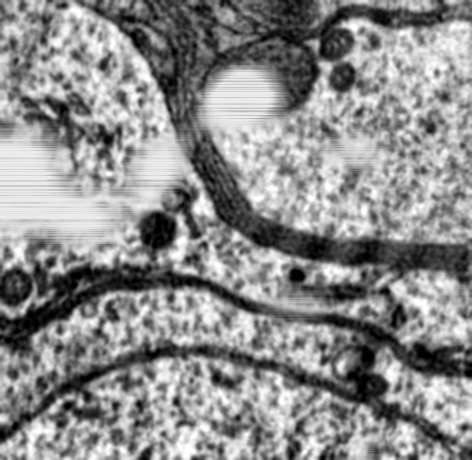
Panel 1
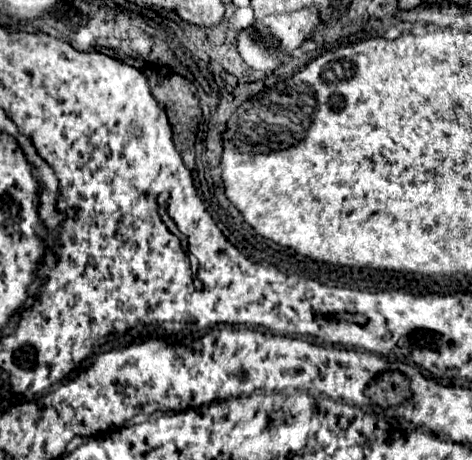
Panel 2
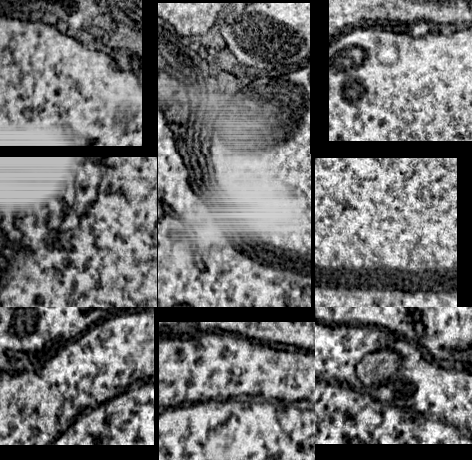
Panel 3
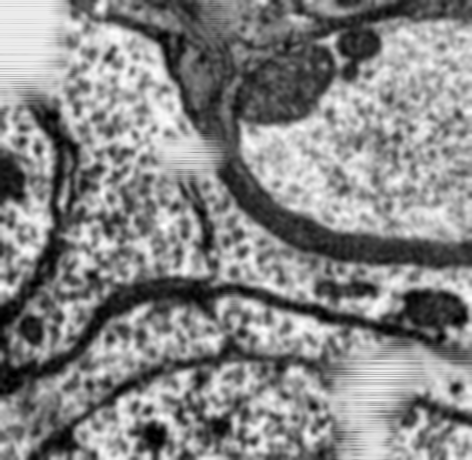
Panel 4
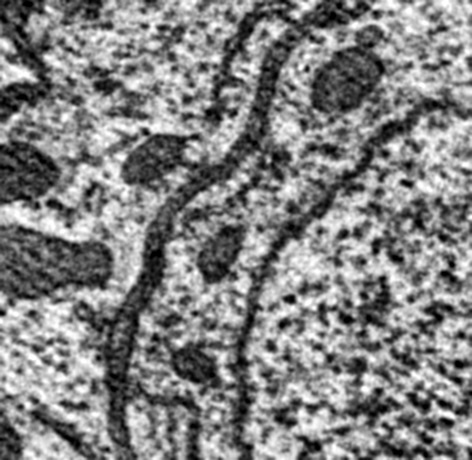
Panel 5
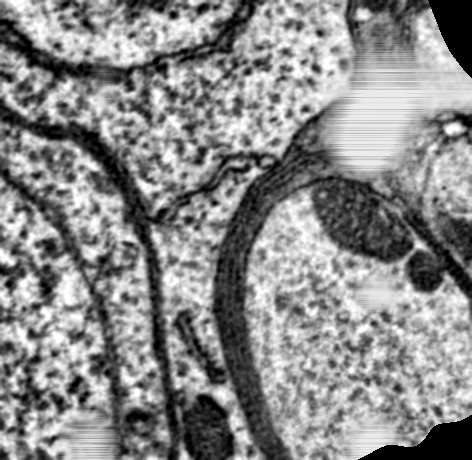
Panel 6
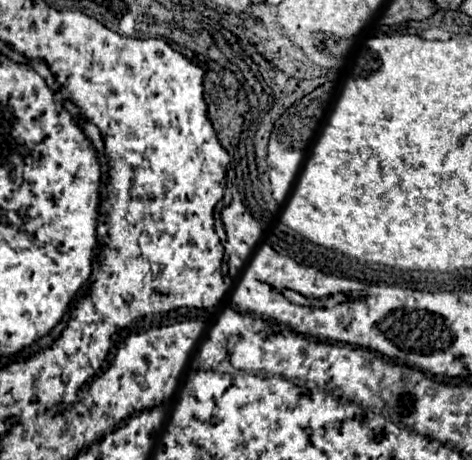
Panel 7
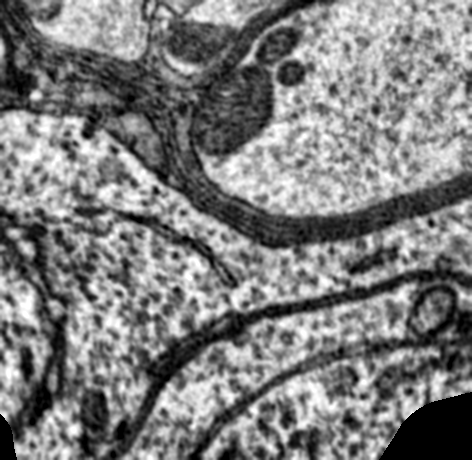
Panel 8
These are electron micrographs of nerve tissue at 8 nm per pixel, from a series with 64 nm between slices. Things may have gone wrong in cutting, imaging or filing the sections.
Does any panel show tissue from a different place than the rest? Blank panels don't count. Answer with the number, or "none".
5

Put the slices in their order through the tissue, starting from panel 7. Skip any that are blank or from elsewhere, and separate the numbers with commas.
7, 6, 4, 2, 8, 3, 1

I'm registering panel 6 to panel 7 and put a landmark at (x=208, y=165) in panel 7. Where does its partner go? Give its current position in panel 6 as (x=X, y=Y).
(x=271, y=142)

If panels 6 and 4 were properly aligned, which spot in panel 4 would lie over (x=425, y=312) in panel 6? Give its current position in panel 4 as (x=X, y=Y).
(x=404, y=59)

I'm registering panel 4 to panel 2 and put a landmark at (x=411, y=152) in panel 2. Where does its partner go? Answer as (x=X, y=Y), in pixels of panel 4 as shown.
(x=415, y=132)

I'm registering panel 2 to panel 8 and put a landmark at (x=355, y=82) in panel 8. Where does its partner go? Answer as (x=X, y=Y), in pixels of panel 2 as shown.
(x=394, y=133)

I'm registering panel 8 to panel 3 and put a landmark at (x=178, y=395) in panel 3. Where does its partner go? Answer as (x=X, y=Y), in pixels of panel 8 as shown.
(x=244, y=392)

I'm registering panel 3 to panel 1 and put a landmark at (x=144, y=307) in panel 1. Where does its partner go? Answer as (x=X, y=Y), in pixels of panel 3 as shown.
(x=164, y=363)

